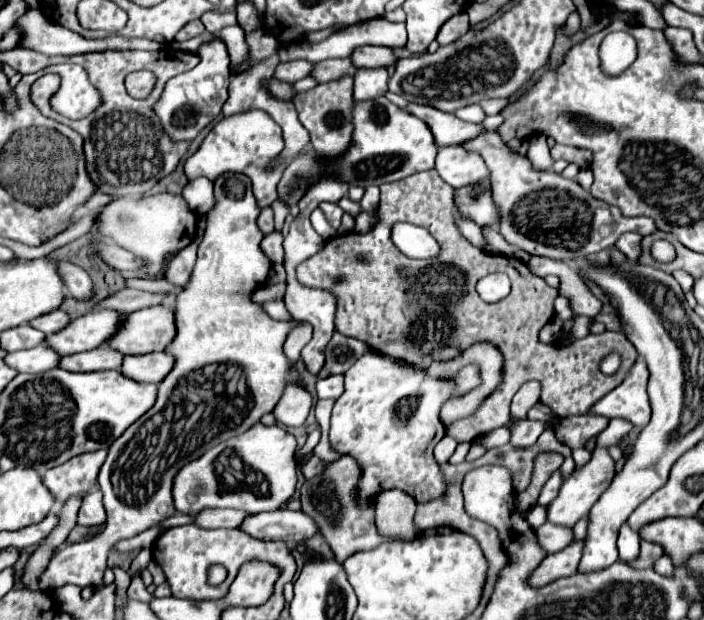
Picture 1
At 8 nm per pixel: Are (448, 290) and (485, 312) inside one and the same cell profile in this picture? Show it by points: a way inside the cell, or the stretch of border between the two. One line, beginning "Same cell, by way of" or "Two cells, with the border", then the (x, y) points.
Same cell, by way of (464, 307)

